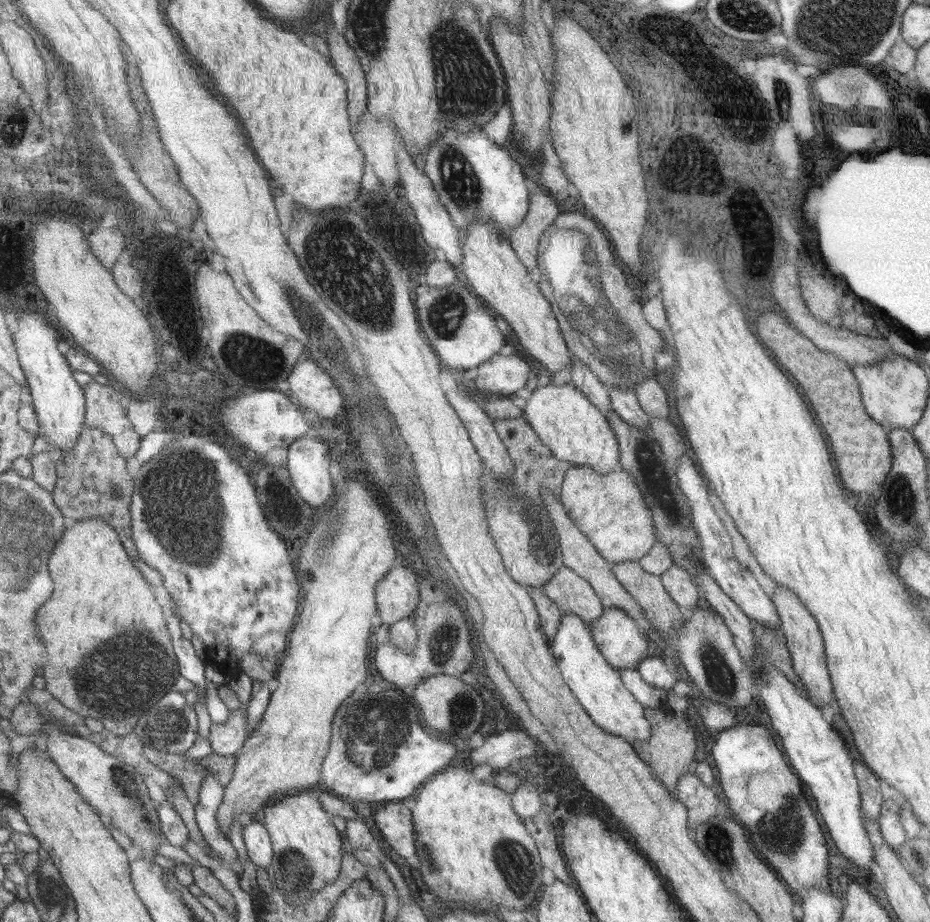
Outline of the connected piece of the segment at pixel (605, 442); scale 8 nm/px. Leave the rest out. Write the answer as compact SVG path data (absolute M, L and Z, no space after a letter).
M571 382L565 386L537 386L527 400L523 418L531 422L539 438L559 460L573 462L575 468L591 466L599 474L611 474L621 468L621 444L607 414L603 414L599 406L595 406L591 398L587 398L587 394L577 390Z

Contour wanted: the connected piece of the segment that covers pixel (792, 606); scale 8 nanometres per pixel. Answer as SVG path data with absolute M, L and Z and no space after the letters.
M777 586L773 596L771 596L773 604L775 604L775 610L779 614L779 622L781 622L781 632L783 632L783 638L785 638L785 644L787 644L787 652L791 654L791 666L797 674L797 678L801 680L801 684L805 686L805 698L817 706L819 710L823 710L823 706L829 704L831 700L831 676L827 676L827 670L825 670L825 660L827 656L823 656L823 648L821 646L821 638L819 636L819 624L817 620L813 618L813 614L801 604L801 600L789 590L789 588L783 588L783 586Z

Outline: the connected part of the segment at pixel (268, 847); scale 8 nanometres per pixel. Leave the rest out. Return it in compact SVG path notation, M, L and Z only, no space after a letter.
M257 818L253 822L247 822L243 826L243 838L251 862L271 872L271 866L275 862L275 842L263 820Z

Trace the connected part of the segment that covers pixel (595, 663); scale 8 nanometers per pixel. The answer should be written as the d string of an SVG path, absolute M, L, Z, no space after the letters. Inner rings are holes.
M531 588L531 594L541 612L543 630L553 644L553 652L555 652L555 658L559 660L563 676L567 678L567 684L579 696L579 700L583 702L591 718L595 718L595 722L603 730L625 738L633 746L637 742L653 738L655 728L651 720L647 718L647 708L629 690L627 682L623 682L623 674L615 666L611 666L611 662L601 654L601 650L597 648L593 640L591 624L583 622L583 618L577 614L563 614L561 606L555 600L551 600L543 590L535 592Z

